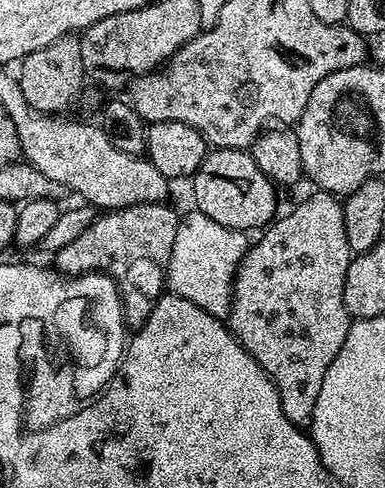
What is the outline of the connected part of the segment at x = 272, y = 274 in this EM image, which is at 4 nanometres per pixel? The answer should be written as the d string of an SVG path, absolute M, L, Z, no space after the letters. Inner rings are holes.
M316 189L314 193L304 202L297 203L284 218L276 217L258 235L260 238L248 245L235 273L235 284L231 287L229 315L231 335L271 377L285 416L300 428L311 421L313 404L317 404L317 395L321 392L321 380L325 380L329 364L333 364L337 352L341 352L341 344L345 344L345 336L353 321L343 306L345 276L353 257L346 240L343 202L325 190Z

